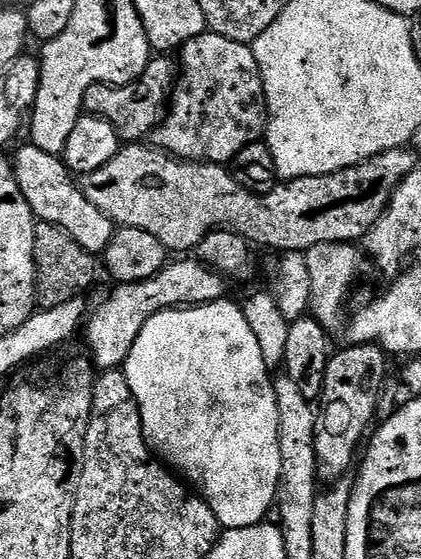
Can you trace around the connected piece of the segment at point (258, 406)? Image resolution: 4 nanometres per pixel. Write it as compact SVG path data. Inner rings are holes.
M221 301L218 303L201 303L198 307L185 307L163 311L152 315L146 325L142 325L142 333L134 341L130 349L127 361L124 362L123 372L134 397L138 401L138 409L142 417L142 429L144 439L153 452L173 472L179 473L189 484L197 483L201 487L203 498L208 500L214 517L218 517L221 528L233 531L234 529L246 529L269 518L268 510L273 510L280 490L280 474L282 473L282 453L278 453L278 401L276 400L276 384L270 374L266 362L262 359L261 346L257 337L250 329L250 324L241 311L241 304Z

